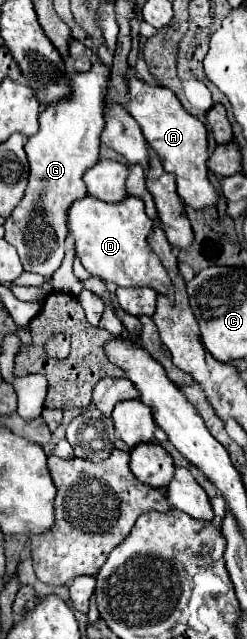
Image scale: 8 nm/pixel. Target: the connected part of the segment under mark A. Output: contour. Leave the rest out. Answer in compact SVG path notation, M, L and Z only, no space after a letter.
M131 78L129 92L131 92L131 104L127 106L127 110L139 122L143 136L151 144L155 154L159 154L165 160L165 170L177 176L177 192L181 200L195 210L217 206L221 196L207 178L209 148L207 148L205 124L199 118L191 116L169 88L149 86L137 78Z

